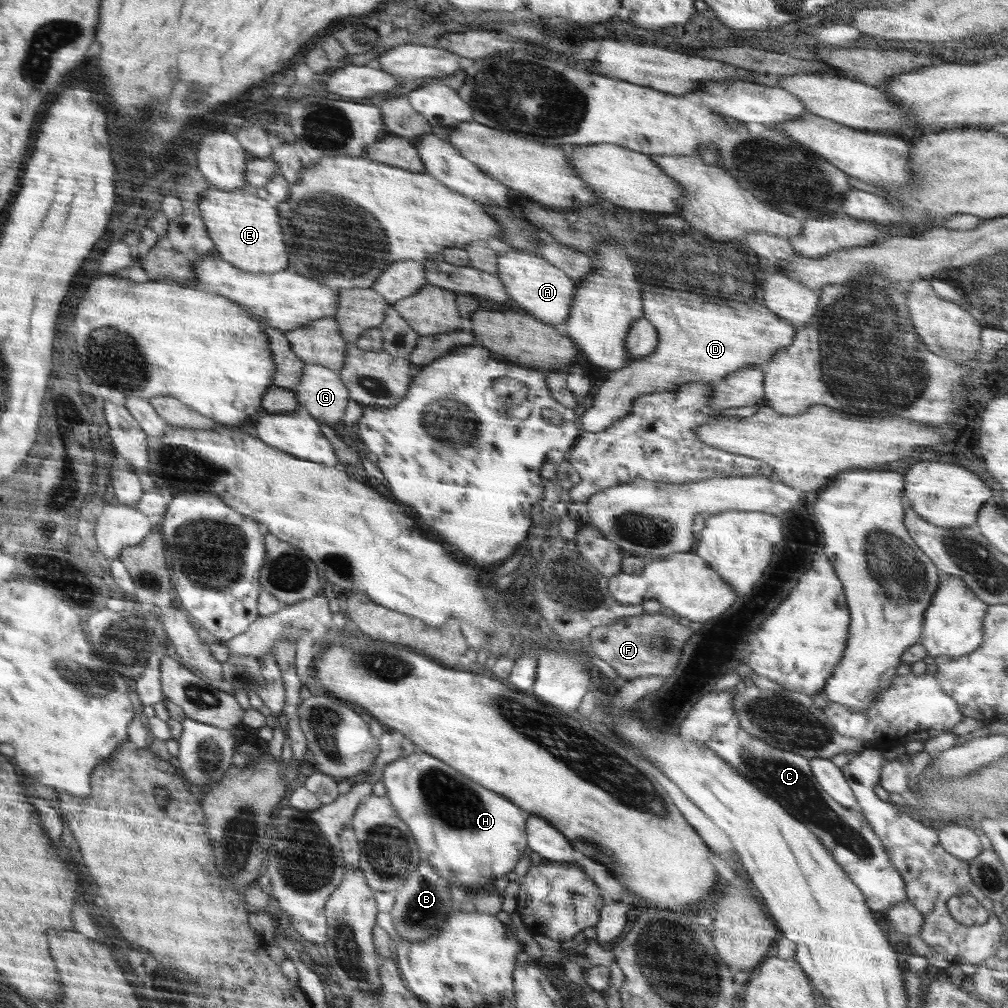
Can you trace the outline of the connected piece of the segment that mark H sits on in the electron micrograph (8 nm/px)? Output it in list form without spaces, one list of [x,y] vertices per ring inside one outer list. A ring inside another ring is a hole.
[[[416,752],[402,756],[382,769],[382,780],[387,790],[387,797],[412,832],[420,851],[422,861],[434,867],[436,874],[447,880],[459,879],[463,883],[492,885],[493,881],[512,872],[518,860],[526,853],[526,820],[530,813],[514,806],[510,800],[494,794],[478,784],[474,784],[464,774],[458,774],[446,762],[430,756],[428,753]]]

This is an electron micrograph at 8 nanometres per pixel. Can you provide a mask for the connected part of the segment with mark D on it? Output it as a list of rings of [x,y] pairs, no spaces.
[[[648,285],[641,290],[642,316],[648,320],[658,331],[658,344],[650,356],[642,356],[628,362],[624,368],[609,373],[609,377],[599,387],[598,393],[593,398],[590,408],[583,412],[583,432],[598,432],[612,426],[618,419],[624,418],[632,410],[635,398],[644,394],[674,391],[680,385],[704,380],[714,384],[715,381],[726,375],[742,370],[746,366],[765,365],[778,350],[790,346],[797,334],[797,329],[783,318],[776,316],[761,302],[756,304],[738,304],[737,301],[716,302],[682,290],[670,290]]]

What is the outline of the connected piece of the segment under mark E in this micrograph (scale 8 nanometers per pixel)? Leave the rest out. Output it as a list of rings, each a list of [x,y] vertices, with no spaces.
[[[211,187],[197,206],[220,258],[246,272],[272,274],[288,268],[286,241],[273,201],[260,198],[249,188],[226,192]]]

